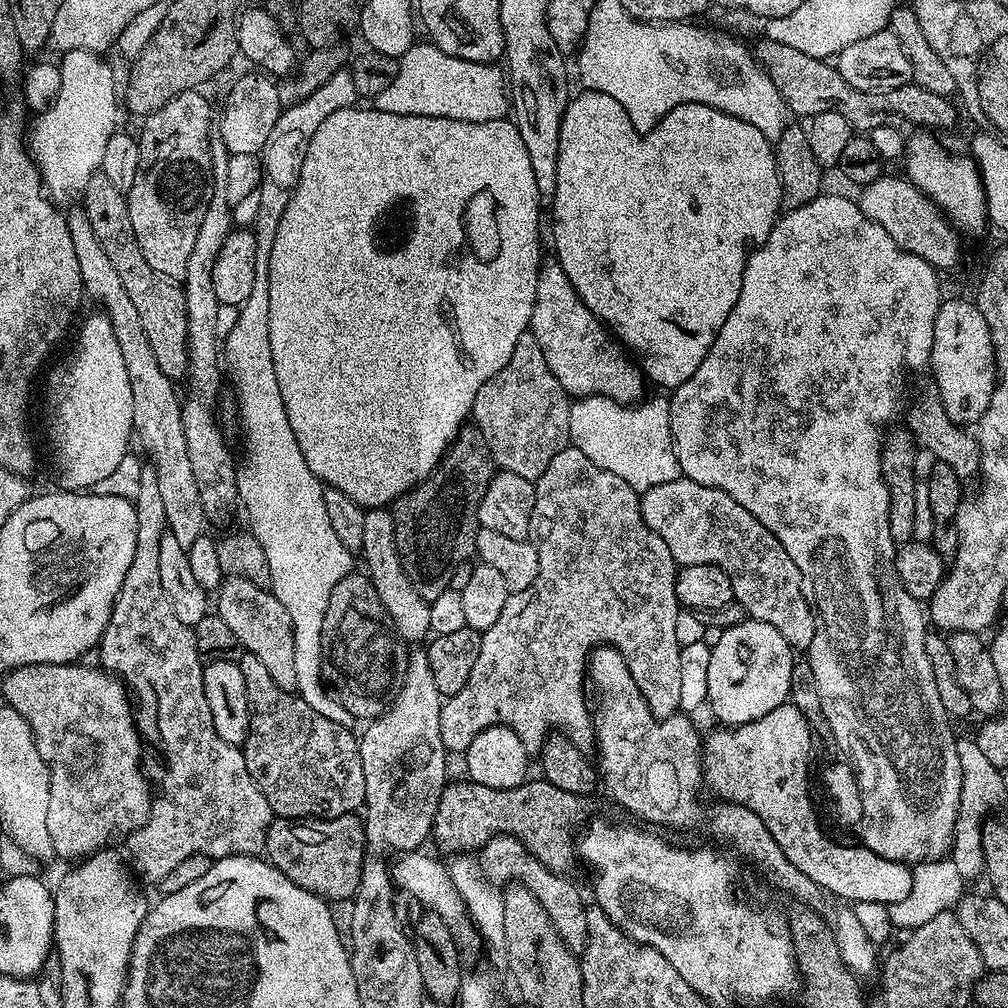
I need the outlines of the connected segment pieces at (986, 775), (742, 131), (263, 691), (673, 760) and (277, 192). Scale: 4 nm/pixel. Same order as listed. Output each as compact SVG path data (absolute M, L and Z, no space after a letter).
M957 739L956 749L958 750L958 766L962 770L962 794L958 806L958 818L956 819L956 837L952 840L950 859L958 871L964 875L965 881L972 882L984 871L984 855L980 849L980 830L982 827L982 815L980 812L988 812L1000 804L1004 796L1004 780L1001 769L990 766L986 762L982 750L978 750L975 739Z
M580 90L569 99L560 130L558 142L558 174L554 198L550 202L552 208L552 244L556 247L555 261L560 269L570 278L578 298L584 305L599 309L616 310L612 317L621 338L621 345L638 361L645 377L652 380L664 390L675 390L686 382L702 366L710 346L714 346L714 338L718 330L726 322L730 310L734 310L734 302L738 302L738 294L742 290L742 274L746 270L748 253L753 248L766 242L770 230L776 225L781 215L779 174L775 166L773 141L768 140L750 122L742 122L742 118L734 118L722 110L714 110L714 106L705 104L680 104L657 120L656 125L643 134L636 131L630 122L626 110L622 110L622 102L614 102L610 94Z
M244 652L241 657L238 663L242 679L246 681L246 698L250 710L250 726L242 751L246 758L246 770L250 770L250 778L254 778L258 790L262 790L273 813L286 820L333 820L363 809L366 774L362 774L362 754L357 733L344 728L348 726L341 722L330 722L330 718L322 718L322 714L306 706L306 702L295 691L278 686L278 682L270 678L266 666L262 666L260 659L254 658L254 654Z
M601 646L592 649L586 665L586 676L590 681L591 691L592 688L594 691L596 691L596 704L594 700L594 711L591 713L592 731L594 733L594 748L595 751L600 751L600 760L598 759L598 772L602 777L603 787L604 784L606 787L608 787L609 794L612 795L613 798L616 799L626 811L630 812L634 816L638 816L642 820L645 820L645 822L642 821L645 825L656 826L652 824L661 824L661 826L664 828L681 828L681 830L684 832L692 832L695 830L695 828L701 828L701 830L704 831L706 835L713 836L714 839L721 840L721 842L724 844L729 844L729 846L732 847L738 855L745 856L745 858L748 859L749 862L752 863L753 866L756 867L757 870L760 871L770 883L784 890L789 889L795 894L796 897L800 898L802 903L804 903L801 905L811 906L817 913L819 913L821 918L826 922L826 926L832 932L832 937L838 946L838 954L842 958L842 962L851 970L852 973L854 973L854 975L856 975L857 978L865 978L864 976L870 975L871 972L875 970L875 968L877 971L877 945L872 944L870 942L870 938L866 938L866 934L864 931L862 931L862 925L858 923L858 917L856 917L854 914L854 910L852 908L853 905L841 900L838 896L832 895L831 892L828 892L822 886L818 886L810 878L806 878L806 874L802 874L802 870L798 870L798 866L794 866L794 862L790 862L790 858L786 858L786 854L782 854L782 846L778 846L778 842L774 842L774 834L770 834L770 830L766 830L766 822L762 822L762 818L758 818L758 814L754 814L754 810L750 810L741 804L734 804L731 802L716 802L716 805L714 805L713 808L703 808L703 806L700 805L700 788L702 789L702 736L701 733L696 733L696 728L694 725L692 725L693 717L688 714L677 714L675 716L662 717L654 715L654 713L648 709L648 704L642 698L642 694L638 690L638 686L630 674L630 670L626 666L626 662L622 658L622 654L617 650L617 648Z
M341 66L337 72L330 74L330 78L326 78L326 82L322 82L322 86L318 86L318 90L289 103L281 111L278 122L274 122L274 130L270 130L270 138L266 138L266 146L263 152L259 153L264 175L262 187L259 189L258 214L254 231L258 250L262 254L267 254L274 246L274 234L278 234L278 222L282 222L282 214L286 214L286 206L292 197L292 189L296 187L302 162L306 158L306 150L310 146L310 138L314 138L314 130L318 130L318 126L322 126L322 122L326 122L326 118L330 118L334 110L351 108L357 100L351 71Z

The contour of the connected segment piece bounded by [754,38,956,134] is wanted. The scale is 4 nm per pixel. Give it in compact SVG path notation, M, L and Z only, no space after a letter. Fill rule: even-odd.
M760 38L760 41L754 44L754 55L759 60L760 67L768 73L768 77L774 82L778 94L784 100L785 108L789 113L796 115L797 112L798 115L804 116L803 118L811 118L823 112L842 114L842 118L846 118L846 122L850 122L852 129L860 134L867 134L878 126L889 122L901 122L900 120L905 120L908 124L916 124L912 126L919 126L924 130L952 128L956 124L956 112L952 109L951 104L953 101L946 96L930 94L930 90L918 86L915 82L881 92L858 90L854 86L850 86L850 82L846 82L846 78L842 78L839 70L828 60L810 58L810 54L802 54L802 50L794 50L791 46L782 46L782 42L774 42L767 38Z

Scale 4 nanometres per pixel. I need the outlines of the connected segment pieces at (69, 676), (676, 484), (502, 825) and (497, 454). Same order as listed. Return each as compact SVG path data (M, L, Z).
M79 663L71 664L27 664L21 668L13 668L11 672L3 677L4 680L4 700L7 707L18 710L22 718L30 726L34 734L34 742L38 746L38 754L48 764L48 773L50 774L50 810L46 810L46 830L50 830L50 842L52 843L53 853L68 862L76 862L86 856L92 856L94 853L107 849L116 840L116 836L126 838L134 830L143 826L146 818L152 809L153 793L150 791L150 784L144 781L144 772L140 769L140 732L136 729L136 724L132 721L132 708L128 705L128 696L130 692L127 687L117 677L110 672L105 672L103 667L79 668Z
M681 478L643 492L640 509L646 526L670 546L677 565L718 566L734 586L735 603L742 605L751 619L770 622L793 649L806 650L814 642L816 614L800 589L798 566L782 550L782 542L746 506L738 506L720 488Z
M461 778L457 784L449 782L444 786L436 815L434 841L449 854L472 854L498 835L516 836L542 866L552 872L568 874L572 863L578 860L572 827L578 820L585 819L584 804L585 797L566 794L566 790L558 790L558 786L543 778L529 778L513 788L491 788Z
M527 331L514 346L506 366L484 383L482 390L478 390L474 398L471 419L474 421L474 427L482 434L492 460L501 471L519 474L522 478L535 482L554 460L554 455L571 443L569 438L571 405L571 397L558 382L558 378L551 373L546 358L543 357L542 346L539 345L536 336Z

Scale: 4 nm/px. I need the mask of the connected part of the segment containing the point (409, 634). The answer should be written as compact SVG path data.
M370 508L365 511L362 518L362 546L359 555L364 556L364 560L368 563L366 567L366 575L372 581L374 590L378 590L378 598L382 602L384 611L388 614L391 627L394 629L395 635L400 636L404 640L416 640L412 642L420 642L420 640L431 633L430 626L430 610L428 609L429 601L422 598L422 594L418 594L418 590L414 590L414 586L410 586L410 578L406 578L406 570L400 561L398 554L398 546L396 545L396 531L394 530L394 518L388 508Z

